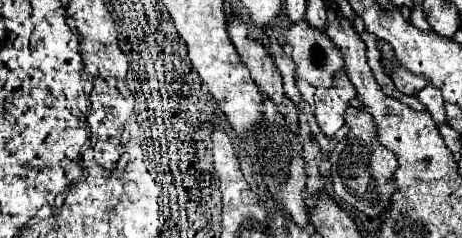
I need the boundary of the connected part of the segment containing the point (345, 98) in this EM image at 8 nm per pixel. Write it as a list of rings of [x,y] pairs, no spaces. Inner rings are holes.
[[[338,71],[334,77],[334,85],[328,89],[316,89],[314,93],[314,115],[320,123],[320,129],[334,137],[334,133],[344,125],[344,109],[348,101],[354,97],[354,85],[346,79],[346,71]]]

